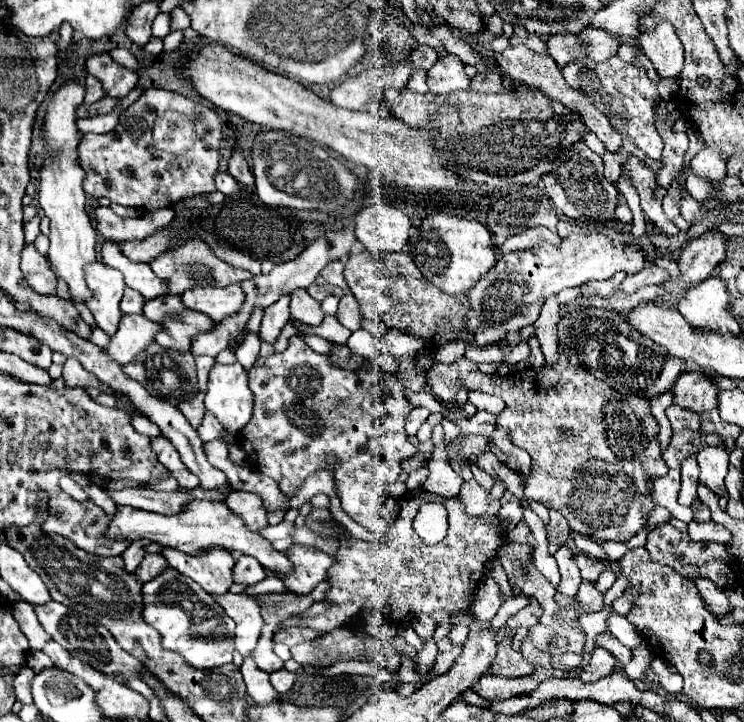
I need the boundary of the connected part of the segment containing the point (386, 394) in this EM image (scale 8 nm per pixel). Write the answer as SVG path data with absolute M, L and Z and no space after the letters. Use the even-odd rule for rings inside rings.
M291 336L289 346L281 354L271 354L267 358L257 358L253 368L249 370L249 384L255 394L255 410L253 416L239 432L239 444L247 452L247 460L261 474L273 478L281 492L293 496L293 492L305 482L307 474L325 468L325 456L339 456L339 466L335 466L335 478L339 484L341 508L361 526L381 536L387 532L389 524L381 518L381 506L387 500L385 484L395 482L401 474L401 462L411 458L417 448L407 440L405 420L411 412L411 404L405 398L403 390L409 388L419 392L425 388L425 372L415 366L413 358L399 360L399 372L387 374L383 370L365 374L353 370L341 370L329 364L325 354L317 354L311 350L299 336ZM303 408L317 414L319 422L309 422L303 418Z

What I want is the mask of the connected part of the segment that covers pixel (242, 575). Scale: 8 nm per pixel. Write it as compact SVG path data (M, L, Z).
M245 554L239 556L235 566L233 566L233 580L237 584L251 586L251 584L261 582L265 576L267 576L265 568L253 556L245 556Z

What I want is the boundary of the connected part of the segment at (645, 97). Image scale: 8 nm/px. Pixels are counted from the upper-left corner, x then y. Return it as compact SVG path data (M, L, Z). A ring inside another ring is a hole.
M613 56L605 62L593 62L591 58L579 58L569 62L561 68L565 82L583 94L597 96L599 98L599 110L605 110L607 118L615 128L623 128L623 131L631 138L635 138L637 146L646 148L647 156L655 161L661 160L663 140L655 130L655 118L653 118L653 106L661 100L657 86L647 78L647 72L631 62L623 62L621 58Z

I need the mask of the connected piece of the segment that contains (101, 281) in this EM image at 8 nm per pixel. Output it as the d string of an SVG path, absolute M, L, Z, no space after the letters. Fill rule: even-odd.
M103 262L87 264L83 270L85 270L87 288L93 294L85 302L85 306L91 310L97 326L103 332L115 334L115 328L123 316L119 310L119 302L121 302L123 288L125 288L123 276L117 270L107 268L107 264Z

